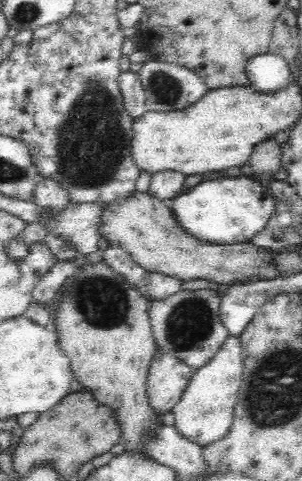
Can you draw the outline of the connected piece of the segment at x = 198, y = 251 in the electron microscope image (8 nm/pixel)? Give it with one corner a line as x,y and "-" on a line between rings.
136,191
132,199
106,205
102,237
109,245
120,245
146,272
158,272
181,282
202,279
219,286
232,283
254,283
282,276
277,265
277,251
258,247
250,241
235,244
213,244
184,230
164,200

